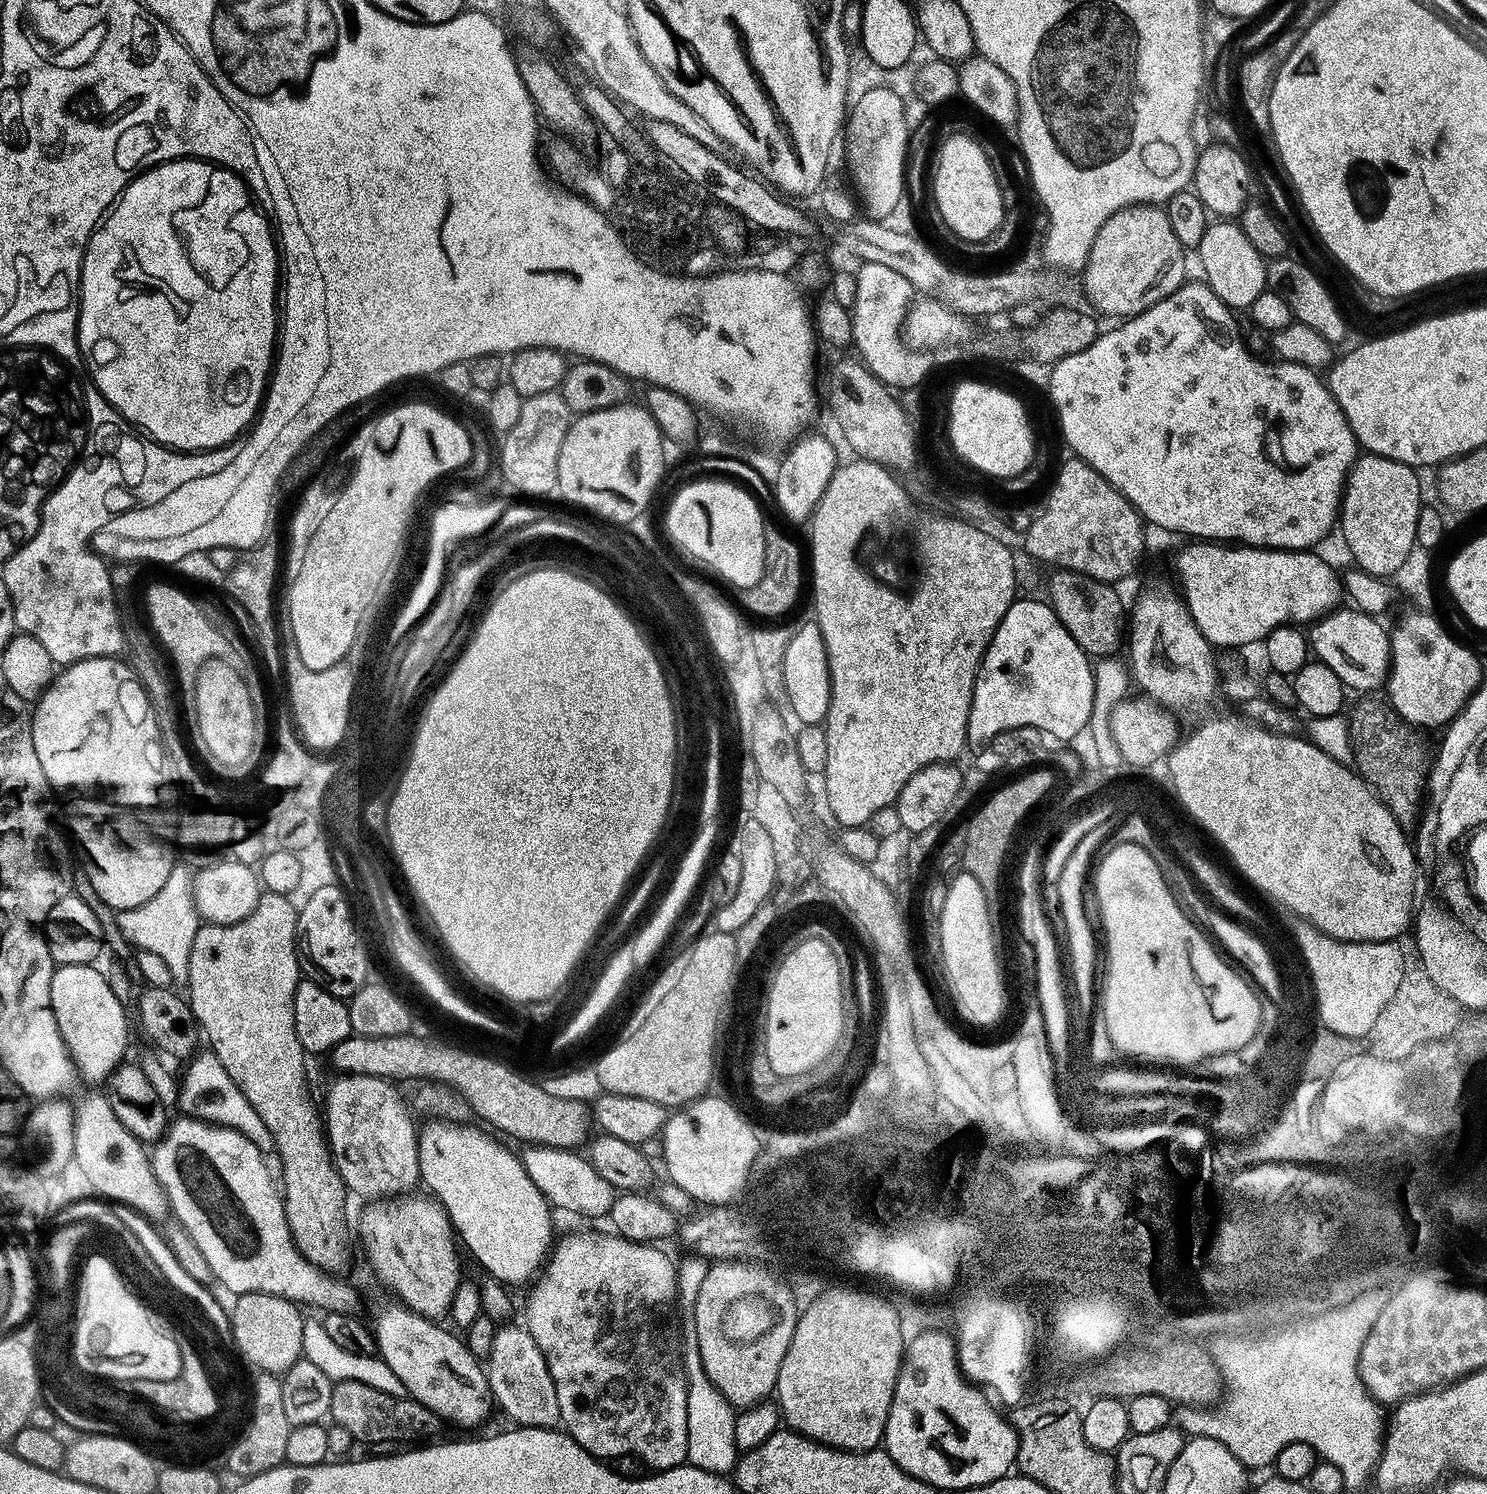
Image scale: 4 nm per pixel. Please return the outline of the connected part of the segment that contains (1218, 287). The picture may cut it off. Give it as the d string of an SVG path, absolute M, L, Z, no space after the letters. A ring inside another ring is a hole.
M1212 222L1209 223L1206 234L1202 234L1202 242L1198 249L1200 264L1204 267L1203 279L1214 290L1218 299L1227 304L1233 310L1248 310L1256 298L1266 291L1266 260L1251 245L1250 239L1240 229L1236 222Z

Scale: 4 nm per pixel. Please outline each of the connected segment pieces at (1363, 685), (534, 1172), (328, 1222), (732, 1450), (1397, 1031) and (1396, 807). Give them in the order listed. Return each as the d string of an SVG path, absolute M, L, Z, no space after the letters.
M1355 606L1337 607L1320 617L1310 628L1310 648L1319 663L1330 666L1338 678L1342 678L1345 689L1360 694L1376 694L1388 683L1388 672L1392 669L1392 638L1389 629L1383 628L1375 615L1360 612Z
M528 1146L523 1149L522 1159L526 1174L538 1186L545 1200L553 1209L573 1212L576 1216L607 1217L618 1195L618 1190L594 1170L587 1155L571 1148L541 1148Z
M265 891L261 895L257 908L248 917L242 918L240 922L233 925L222 926L220 924L201 923L200 929L194 934L194 946L190 946L190 966L188 967L188 979L186 981L186 999L192 1006L192 1013L196 1015L196 1023L200 1026L203 1039L208 1040L207 1047L226 1066L226 1074L250 1098L250 1106L258 1110L262 1122L266 1122L266 1128L270 1130L274 1143L275 1155L280 1155L280 1168L284 1171L284 1184L282 1180L282 1195L284 1198L284 1209L286 1210L286 1222L290 1226L290 1234L298 1246L300 1253L310 1261L313 1266L319 1268L325 1274L340 1274L340 1271L348 1264L348 1236L344 1233L344 1196L346 1189L344 1179L338 1174L336 1163L332 1160L332 1149L328 1146L326 1139L326 1124L322 1119L321 1109L318 1104L312 1101L308 1093L308 1084L304 1081L304 1059L306 1053L304 1047L298 1042L298 1030L294 1030L294 994L298 990L302 973L300 970L300 957L296 954L296 917L298 908L288 896L277 892Z
M695 1334L688 1336L682 1344L684 1374L688 1378L686 1394L686 1434L688 1435L687 1463L698 1470L728 1474L736 1467L738 1449L735 1444L734 1426L737 1413L731 1404L722 1398L720 1391L706 1378L702 1370L702 1354L698 1350L698 1338Z
M1416 962L1405 965L1403 981L1395 991L1394 998L1378 1014L1377 1021L1368 1031L1367 1045L1371 1055L1380 1060L1400 1061L1408 1057L1414 1049L1430 1041L1449 1039L1453 1037L1465 1021L1466 1010L1457 1002L1450 999L1441 988L1434 986L1434 982Z
M1364 698L1355 718L1351 721L1352 746L1355 748L1354 768L1361 780L1375 792L1376 797L1385 804L1394 814L1394 818L1400 823L1400 827L1408 830L1416 820L1416 815L1421 815L1422 805L1426 800L1426 789L1428 787L1428 773L1432 769L1433 753L1428 753L1428 744L1419 736L1413 725L1407 724L1394 709L1387 703L1379 704L1376 698Z

